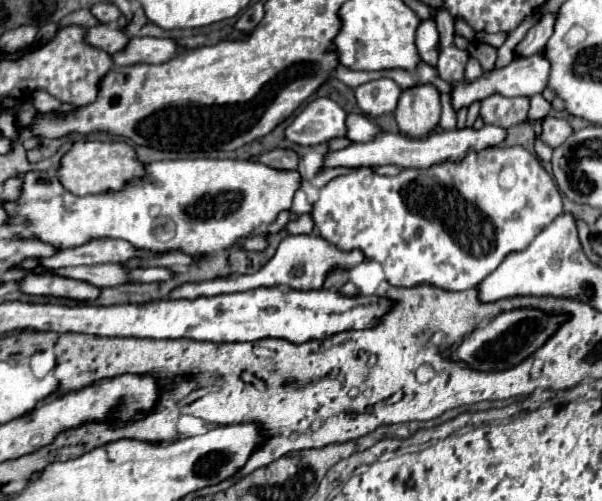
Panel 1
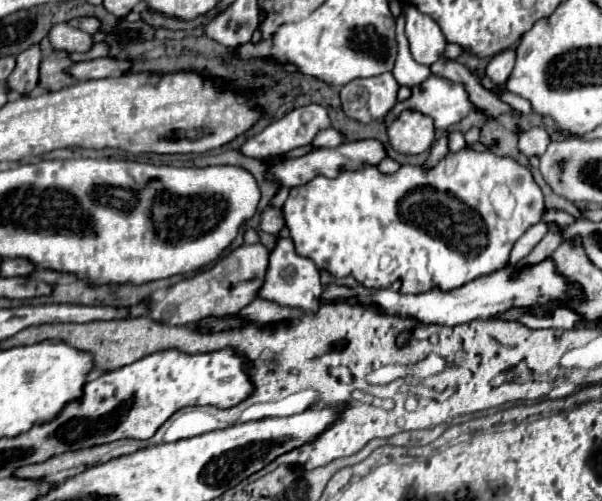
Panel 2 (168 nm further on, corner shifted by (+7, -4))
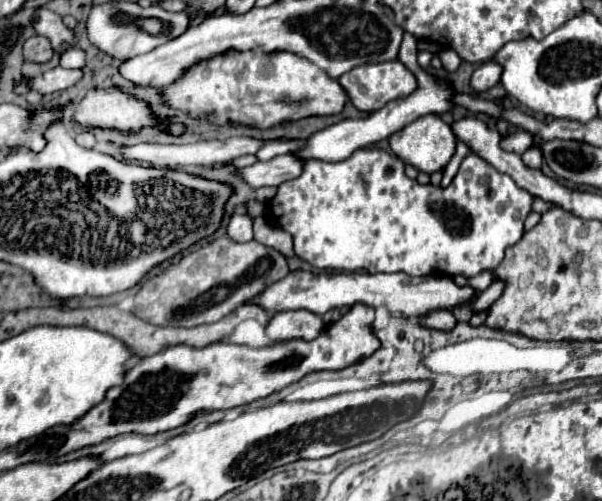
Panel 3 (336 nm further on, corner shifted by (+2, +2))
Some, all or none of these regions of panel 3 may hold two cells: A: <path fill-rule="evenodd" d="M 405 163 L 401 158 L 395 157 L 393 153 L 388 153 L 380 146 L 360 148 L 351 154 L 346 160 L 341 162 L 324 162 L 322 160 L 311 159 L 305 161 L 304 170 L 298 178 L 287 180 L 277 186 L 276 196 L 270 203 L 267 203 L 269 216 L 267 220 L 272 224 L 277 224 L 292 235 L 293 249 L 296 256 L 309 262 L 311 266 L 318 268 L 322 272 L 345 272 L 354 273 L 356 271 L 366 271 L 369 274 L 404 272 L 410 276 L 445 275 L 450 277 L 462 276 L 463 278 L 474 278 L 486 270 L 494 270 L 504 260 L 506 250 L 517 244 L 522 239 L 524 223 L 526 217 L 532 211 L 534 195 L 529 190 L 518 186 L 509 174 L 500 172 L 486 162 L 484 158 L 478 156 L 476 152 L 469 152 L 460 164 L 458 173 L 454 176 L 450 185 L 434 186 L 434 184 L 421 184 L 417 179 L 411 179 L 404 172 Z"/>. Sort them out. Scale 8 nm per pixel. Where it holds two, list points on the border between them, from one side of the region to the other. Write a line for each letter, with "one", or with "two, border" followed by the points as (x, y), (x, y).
A: one

